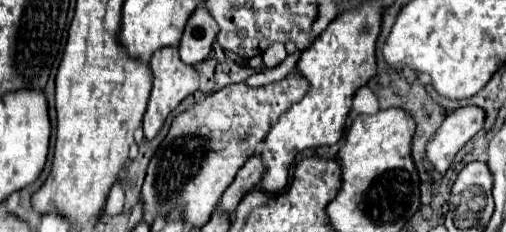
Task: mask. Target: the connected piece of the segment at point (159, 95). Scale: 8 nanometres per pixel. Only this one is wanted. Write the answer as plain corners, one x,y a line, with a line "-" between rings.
162,47
160,51
156,51
150,59
150,67
154,73
154,87
148,99
148,109
144,113
144,135
146,139
156,137
156,133
160,131
164,119
170,115
170,111
174,111
182,99
186,99
188,95
192,95
198,89
198,73
192,65
186,65
180,55
178,55
178,47

